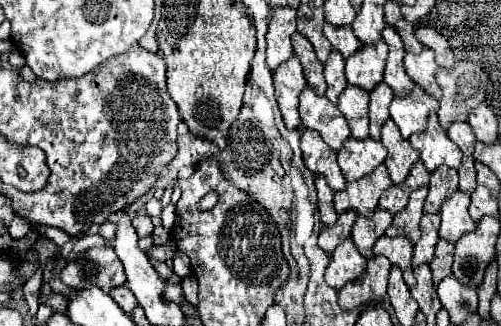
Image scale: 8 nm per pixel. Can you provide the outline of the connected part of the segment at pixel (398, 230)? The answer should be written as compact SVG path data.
M416 188L406 204L404 210L394 214L392 226L386 230L386 236L406 236L412 242L420 238L420 218L422 218L422 204L426 200L428 188Z

